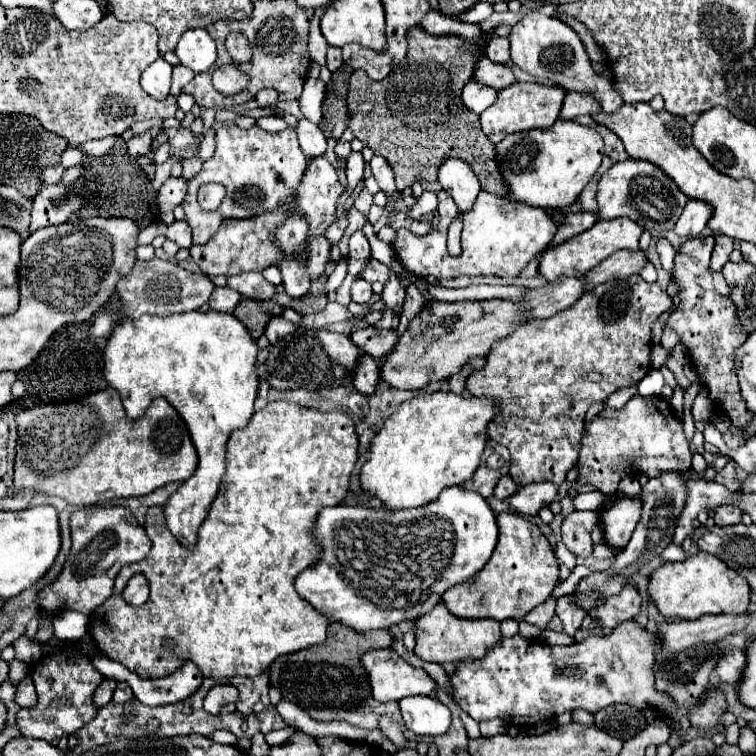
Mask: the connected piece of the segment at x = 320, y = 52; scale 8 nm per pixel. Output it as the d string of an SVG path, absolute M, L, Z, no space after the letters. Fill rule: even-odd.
M318 9L314 13L314 19L312 19L312 25L310 25L310 55L312 55L312 61L324 65L326 63L326 57L324 57L324 51L328 49L328 43L324 41L322 33L320 33L320 15L322 15L322 9Z

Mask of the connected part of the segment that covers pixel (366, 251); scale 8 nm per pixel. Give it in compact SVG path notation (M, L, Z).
M356 231L352 237L350 237L350 253L348 253L352 259L350 259L350 267L348 267L348 273L356 275L362 271L362 265L368 261L370 257L370 243L366 239L366 235L362 231Z

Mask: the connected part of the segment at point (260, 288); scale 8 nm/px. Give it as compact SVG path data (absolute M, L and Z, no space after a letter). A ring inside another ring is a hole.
M242 273L228 279L228 287L238 291L246 299L272 299L274 285L270 285L260 273Z

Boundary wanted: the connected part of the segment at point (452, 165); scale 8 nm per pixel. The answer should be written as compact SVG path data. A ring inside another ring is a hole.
M452 157L440 165L438 181L442 189L446 189L452 195L452 199L462 211L468 211L480 193L480 185L474 177L474 171L464 161Z

